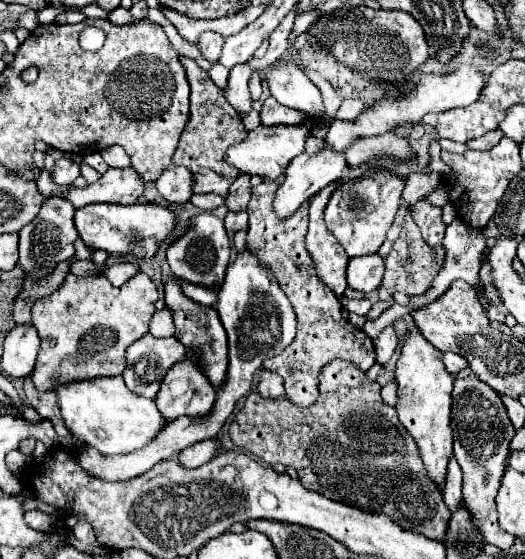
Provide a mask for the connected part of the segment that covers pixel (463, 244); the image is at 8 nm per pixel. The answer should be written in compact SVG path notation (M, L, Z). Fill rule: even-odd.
M456 219L454 223L450 223L450 225L446 227L446 237L444 237L442 243L444 243L444 247L446 247L446 261L444 261L444 267L442 267L442 271L438 273L438 277L434 279L430 291L426 291L424 295L410 297L410 301L414 303L414 311L420 309L420 307L424 307L424 305L428 305L428 303L432 303L432 301L436 301L436 297L440 297L442 293L446 293L446 289L448 289L448 287L452 285L452 281L456 281L456 279L464 279L466 283L470 283L472 287L476 287L482 305L488 307L488 301L482 297L480 285L478 285L478 271L480 271L480 267L482 267L482 253L484 253L484 249L486 249L486 237L482 230L471 228L464 221Z

